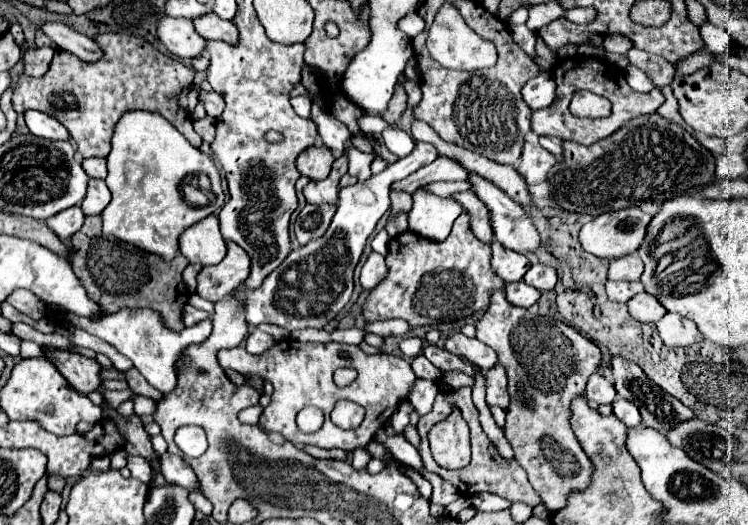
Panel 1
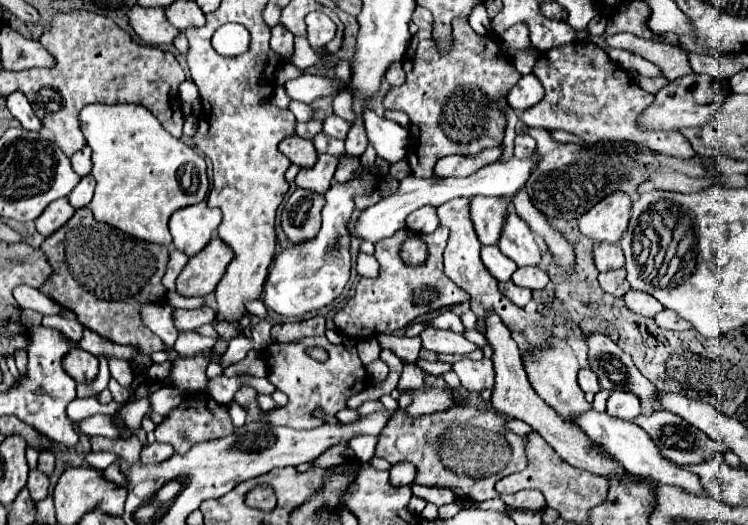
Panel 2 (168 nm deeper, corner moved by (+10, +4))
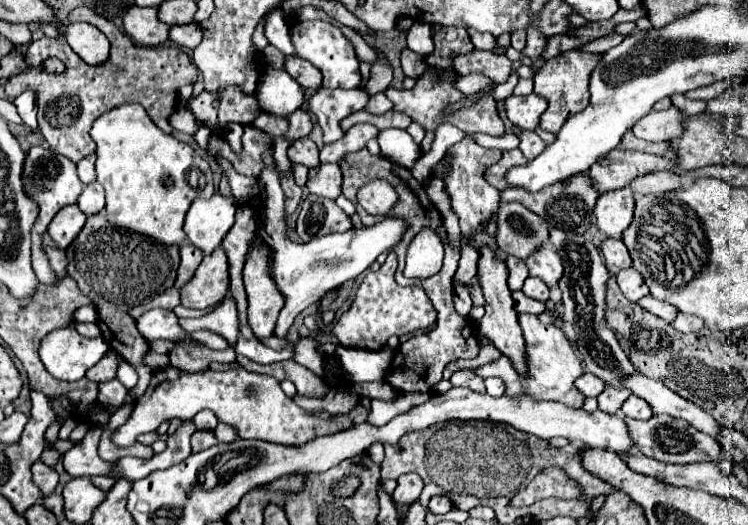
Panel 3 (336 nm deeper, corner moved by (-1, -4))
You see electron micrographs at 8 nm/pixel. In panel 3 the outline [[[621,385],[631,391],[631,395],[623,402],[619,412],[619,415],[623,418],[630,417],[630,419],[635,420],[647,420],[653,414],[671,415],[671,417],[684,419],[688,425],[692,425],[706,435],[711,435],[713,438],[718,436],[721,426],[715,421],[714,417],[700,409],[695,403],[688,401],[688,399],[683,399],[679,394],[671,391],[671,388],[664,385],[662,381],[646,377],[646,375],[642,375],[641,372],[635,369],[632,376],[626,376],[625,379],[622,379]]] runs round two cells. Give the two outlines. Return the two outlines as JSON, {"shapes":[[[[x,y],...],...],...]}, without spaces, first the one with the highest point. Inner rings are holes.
{"shapes":[[[[635,369],[632,376],[622,379],[621,385],[631,391],[631,394],[647,401],[652,413],[684,419],[688,425],[692,425],[698,431],[711,435],[713,438],[718,436],[721,426],[714,417],[695,403],[671,391],[671,388],[664,385],[662,381],[646,377]]],[[[631,394],[620,409],[619,415],[623,418],[630,417],[635,420],[647,420],[653,416],[651,406],[647,401]]]]}

